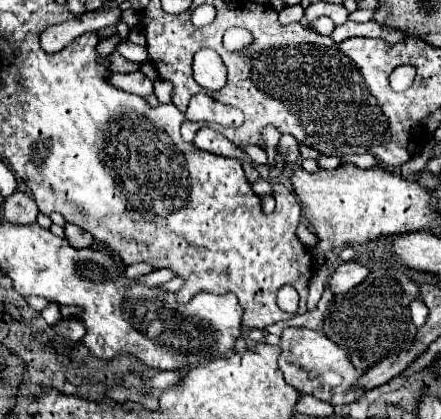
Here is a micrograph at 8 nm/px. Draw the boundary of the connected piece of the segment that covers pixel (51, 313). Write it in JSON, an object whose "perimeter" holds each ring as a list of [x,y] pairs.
{"perimeter":[[[51,304],[49,308],[45,308],[43,312],[41,312],[41,316],[45,318],[45,322],[47,324],[51,324],[51,326],[57,326],[59,322],[63,322],[65,320],[65,316],[59,312],[59,308],[55,306],[55,304]]]}

